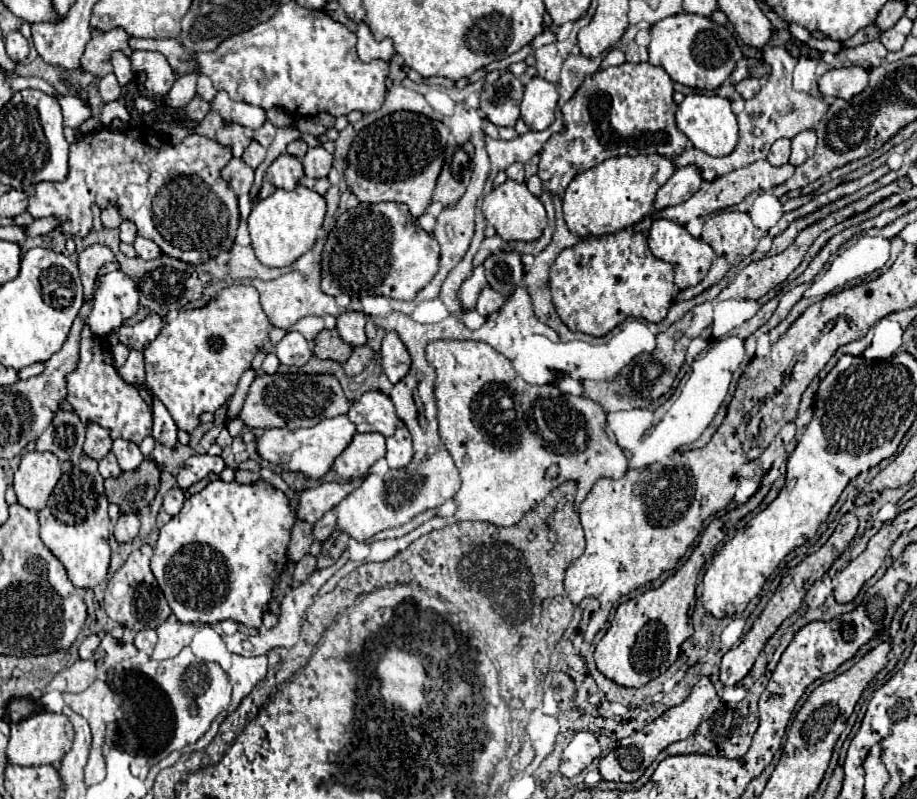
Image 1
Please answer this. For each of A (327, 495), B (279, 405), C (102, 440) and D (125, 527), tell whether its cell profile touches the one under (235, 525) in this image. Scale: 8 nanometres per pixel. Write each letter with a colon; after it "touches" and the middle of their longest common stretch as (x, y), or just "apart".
A: touches (297, 504)
B: apart
C: apart
D: apart

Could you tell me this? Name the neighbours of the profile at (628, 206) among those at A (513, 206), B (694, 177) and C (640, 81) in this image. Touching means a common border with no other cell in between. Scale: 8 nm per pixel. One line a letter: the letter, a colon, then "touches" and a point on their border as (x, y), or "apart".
A: apart
B: touches (660, 187)
C: touches (615, 157)

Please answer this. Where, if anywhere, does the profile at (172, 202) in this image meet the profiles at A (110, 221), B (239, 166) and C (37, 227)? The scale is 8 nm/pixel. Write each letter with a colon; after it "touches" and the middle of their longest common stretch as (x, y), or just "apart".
A: touches (116, 207)
B: touches (224, 179)
C: touches (50, 216)

